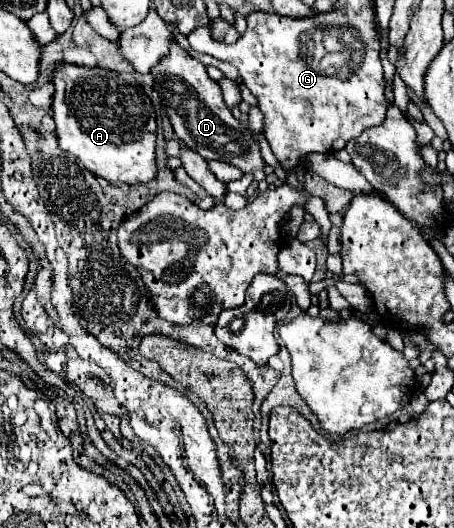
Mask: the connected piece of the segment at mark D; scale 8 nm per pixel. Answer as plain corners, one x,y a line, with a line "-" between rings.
173,43
171,53
151,69
151,75
155,79
153,87
171,119
173,131
185,147
193,149
207,161
223,161
239,167
243,173
253,173
255,181
265,179
267,163
261,157
261,149
253,139
253,133
233,117
231,109
223,101
219,83
207,75
203,63
191,59

